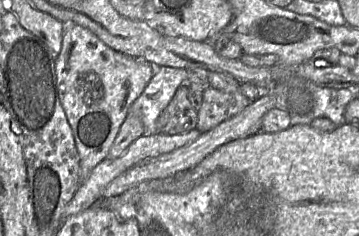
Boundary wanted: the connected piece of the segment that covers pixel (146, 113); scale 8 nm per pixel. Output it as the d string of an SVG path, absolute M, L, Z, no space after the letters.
M156 67L151 81L132 104L128 113L138 116L144 126L144 135L155 135L157 119L175 95L177 89L187 84L188 73L184 68Z

